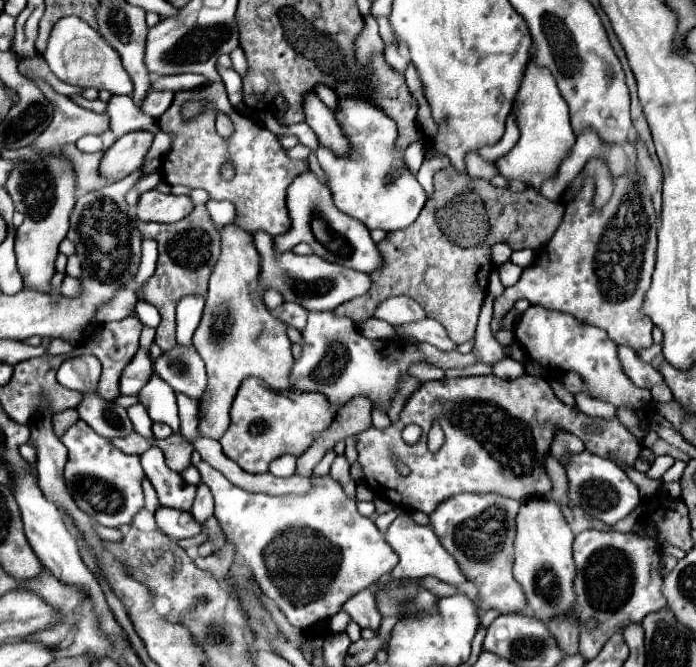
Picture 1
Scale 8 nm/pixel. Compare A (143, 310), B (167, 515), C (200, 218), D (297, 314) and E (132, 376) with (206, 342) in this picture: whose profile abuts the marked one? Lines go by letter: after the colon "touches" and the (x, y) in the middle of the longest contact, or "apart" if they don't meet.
A: apart
B: apart
C: touches (215, 263)
D: touches (279, 319)
E: apart

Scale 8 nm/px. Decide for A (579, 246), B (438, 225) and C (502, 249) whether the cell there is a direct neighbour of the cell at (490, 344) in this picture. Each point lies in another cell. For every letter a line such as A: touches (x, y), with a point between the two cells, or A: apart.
A: touches (492, 307)
B: touches (479, 314)
C: apart

